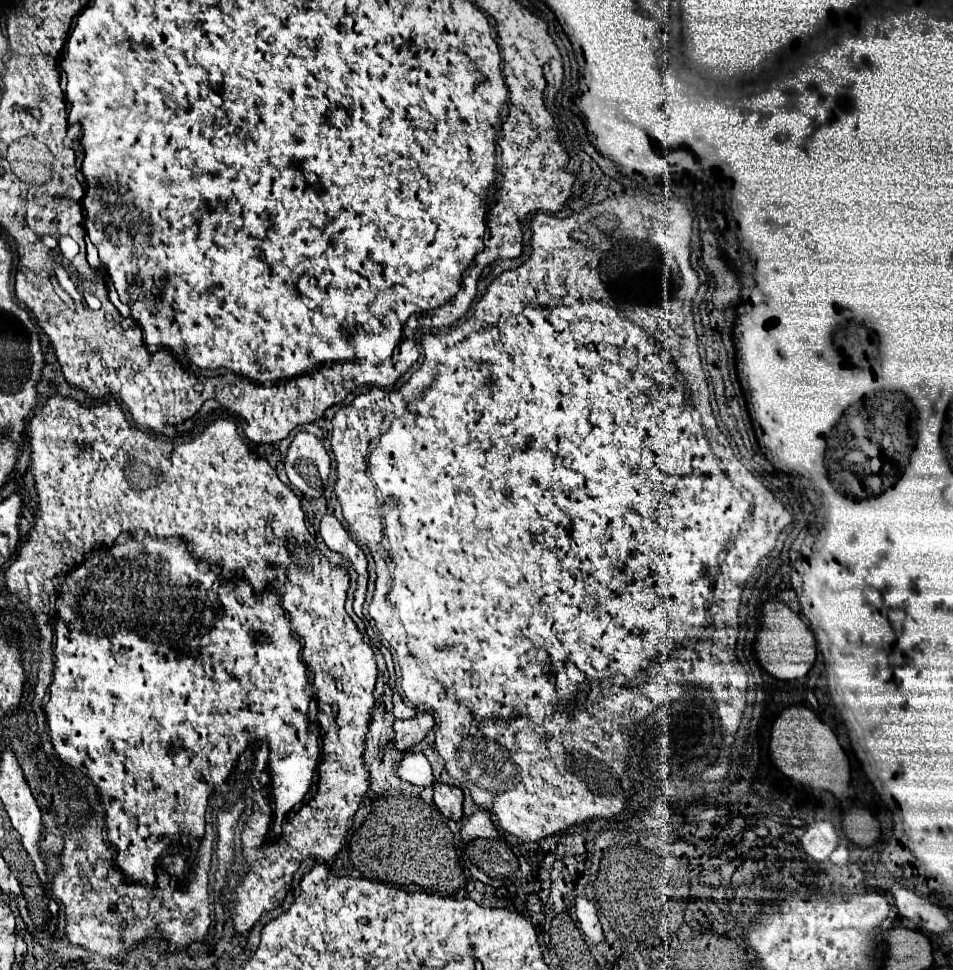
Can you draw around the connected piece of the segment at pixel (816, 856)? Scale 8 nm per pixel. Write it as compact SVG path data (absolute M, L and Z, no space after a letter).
M813 822L805 828L805 834L801 838L803 850L817 862L823 862L829 858L829 854L837 848L839 836L831 822Z

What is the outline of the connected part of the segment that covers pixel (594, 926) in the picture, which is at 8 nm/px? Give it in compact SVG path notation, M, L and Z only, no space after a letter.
M577 894L575 914L577 914L577 920L579 920L581 930L585 932L587 940L591 944L599 944L603 940L603 930L601 930L601 924L597 918L597 908L593 906L593 902L589 902L583 894Z

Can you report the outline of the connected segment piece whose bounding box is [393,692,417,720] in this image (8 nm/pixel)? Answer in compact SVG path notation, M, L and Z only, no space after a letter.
M395 692L393 700L393 714L395 718L401 718L401 720L407 720L407 718L413 718L413 714L417 714L417 710L411 710L409 706L405 706L400 695Z

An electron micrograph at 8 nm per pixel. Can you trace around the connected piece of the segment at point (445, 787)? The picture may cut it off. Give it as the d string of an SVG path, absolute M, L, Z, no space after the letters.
M435 782L433 784L433 802L451 820L459 820L463 816L463 810L461 810L463 792L457 786Z

